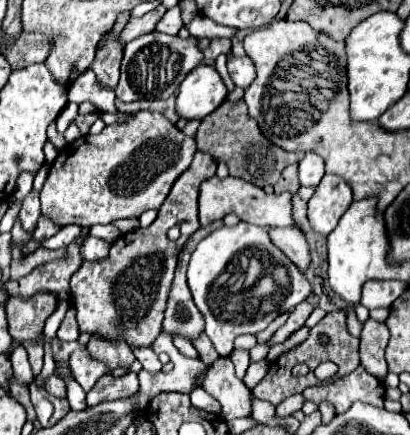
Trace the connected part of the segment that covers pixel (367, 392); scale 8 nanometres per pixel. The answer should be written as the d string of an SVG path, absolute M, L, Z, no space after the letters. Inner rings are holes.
M358 366L354 372L346 374L344 378L310 386L302 394L306 400L312 400L316 404L320 404L322 400L328 400L336 406L336 414L342 414L356 400L372 406L382 406L384 384L378 378L370 376L362 366Z

